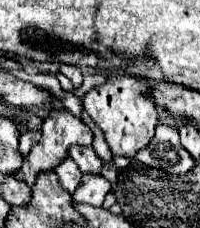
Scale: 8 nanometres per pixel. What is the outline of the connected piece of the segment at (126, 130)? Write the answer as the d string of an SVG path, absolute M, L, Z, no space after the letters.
M114 77L104 81L98 87L92 87L82 103L86 113L92 117L92 121L104 131L106 143L110 145L110 151L114 155L124 155L124 157L134 157L140 149L144 149L152 135L154 135L154 127L158 125L158 111L156 111L156 103L152 101L152 97L148 97L148 85L138 79L138 77Z

